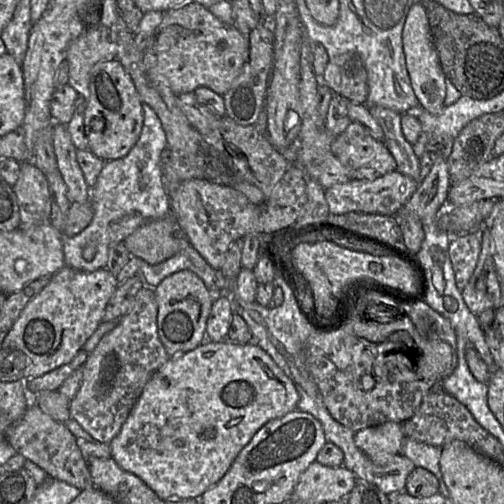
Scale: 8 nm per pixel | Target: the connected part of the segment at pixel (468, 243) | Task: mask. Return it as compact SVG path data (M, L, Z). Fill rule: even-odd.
M482 229L453 236L449 245L449 257L455 274L456 286L463 290L477 265L482 243Z

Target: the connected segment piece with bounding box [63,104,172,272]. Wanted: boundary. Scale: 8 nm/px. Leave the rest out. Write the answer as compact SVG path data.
M143 104L143 126L139 138L129 153L119 159L105 161L96 185L91 189L91 203L94 216L91 223L79 234L64 235L63 253L65 266L80 271L93 272L106 268L108 250L113 242L121 242L146 221L162 219L172 215L170 197L163 183L161 152L167 148L167 138L155 111Z

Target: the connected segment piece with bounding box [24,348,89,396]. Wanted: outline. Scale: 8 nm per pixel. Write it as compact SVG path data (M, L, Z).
M80 350L68 363L38 377L24 380L31 396L44 391L56 391L77 368L84 365L89 353Z

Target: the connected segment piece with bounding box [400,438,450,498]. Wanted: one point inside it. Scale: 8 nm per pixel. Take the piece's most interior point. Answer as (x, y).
(423, 455)

